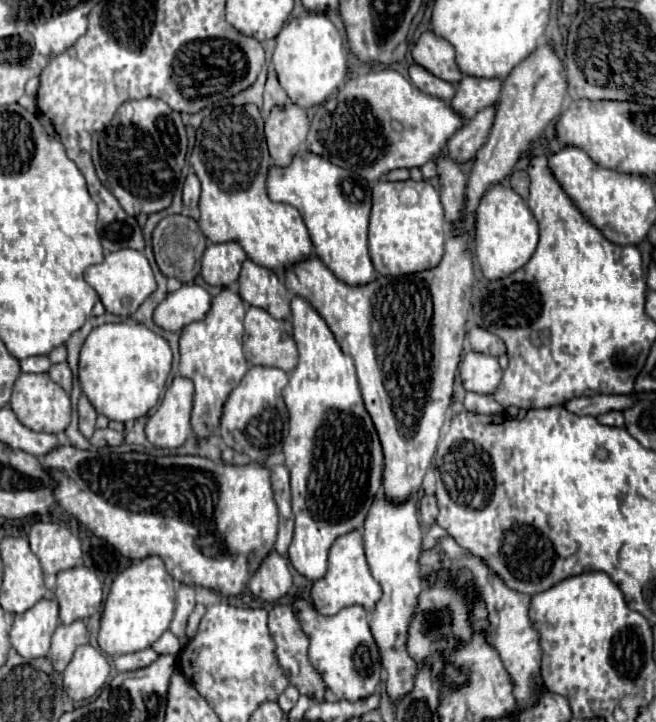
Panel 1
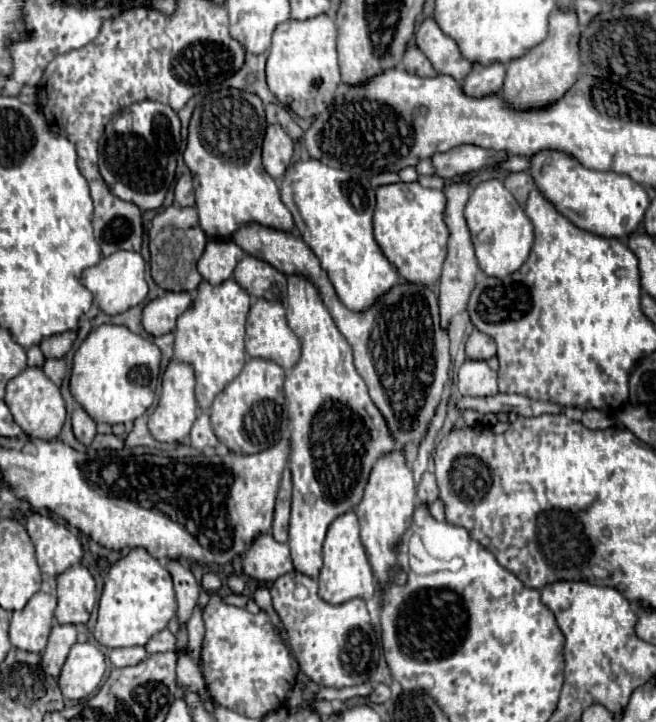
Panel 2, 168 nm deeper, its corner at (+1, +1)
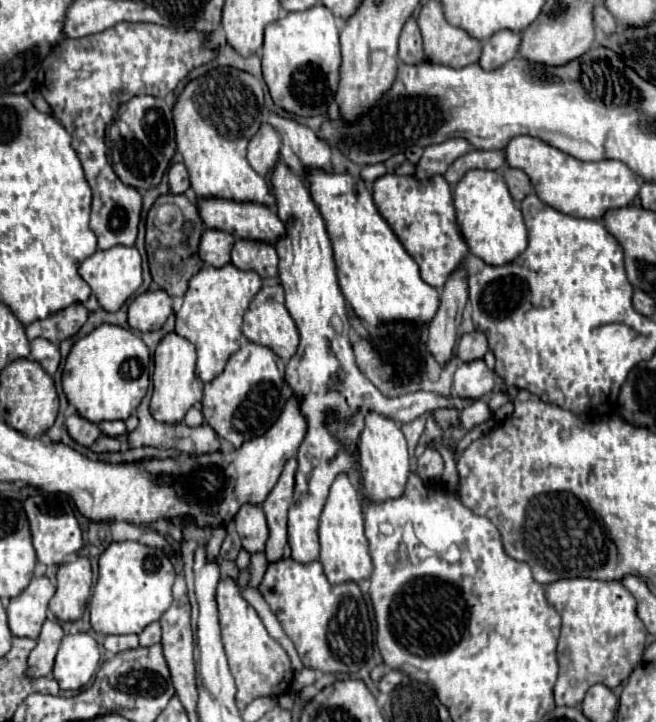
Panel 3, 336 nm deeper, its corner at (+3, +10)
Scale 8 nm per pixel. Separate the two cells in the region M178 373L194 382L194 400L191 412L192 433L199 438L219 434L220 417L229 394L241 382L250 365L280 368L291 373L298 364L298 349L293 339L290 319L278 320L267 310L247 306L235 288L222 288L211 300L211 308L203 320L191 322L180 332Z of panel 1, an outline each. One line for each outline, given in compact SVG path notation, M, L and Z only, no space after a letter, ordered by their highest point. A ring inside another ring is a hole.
M222 288L217 296L213 296L205 318L187 324L180 332L177 374L194 382L191 424L192 433L199 438L219 434L223 404L250 367L242 345L246 309L247 305L237 289Z
M247 306L242 345L249 365L280 368L288 374L297 367L298 349L293 339L290 319L275 319L263 308Z

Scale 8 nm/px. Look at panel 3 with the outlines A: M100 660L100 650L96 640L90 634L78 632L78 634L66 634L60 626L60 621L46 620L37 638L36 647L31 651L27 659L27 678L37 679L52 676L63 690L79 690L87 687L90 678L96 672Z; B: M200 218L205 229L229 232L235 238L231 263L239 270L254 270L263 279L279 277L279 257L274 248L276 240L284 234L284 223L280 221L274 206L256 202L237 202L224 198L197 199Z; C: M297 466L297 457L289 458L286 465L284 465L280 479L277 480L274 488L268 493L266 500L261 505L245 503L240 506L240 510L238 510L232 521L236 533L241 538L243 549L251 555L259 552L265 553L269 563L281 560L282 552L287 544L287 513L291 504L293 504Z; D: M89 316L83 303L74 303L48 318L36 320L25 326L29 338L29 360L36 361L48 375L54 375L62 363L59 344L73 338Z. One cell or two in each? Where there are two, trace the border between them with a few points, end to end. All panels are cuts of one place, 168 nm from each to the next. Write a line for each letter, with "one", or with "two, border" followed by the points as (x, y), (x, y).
A: two, border (63, 635), (55, 654), (51, 675)
B: two, border (235, 239), (255, 239), (267, 241), (273, 245)
C: two, border (261, 505), (268, 531), (264, 548), (265, 552)
D: two, border (29, 341), (34, 337), (41, 336), (58, 345)

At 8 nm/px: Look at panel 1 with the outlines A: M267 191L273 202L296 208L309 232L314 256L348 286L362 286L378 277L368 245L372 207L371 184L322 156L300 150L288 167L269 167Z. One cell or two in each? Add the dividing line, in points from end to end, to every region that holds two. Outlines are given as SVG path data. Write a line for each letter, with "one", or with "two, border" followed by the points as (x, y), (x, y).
A: one

